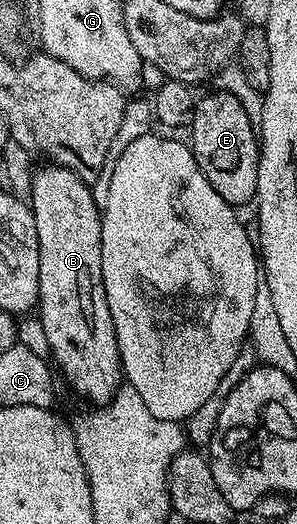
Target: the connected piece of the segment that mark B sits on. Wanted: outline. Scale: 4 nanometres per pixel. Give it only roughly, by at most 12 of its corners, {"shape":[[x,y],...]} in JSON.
{"shape":[[43,166],[29,203],[58,375],[109,403],[123,363],[101,274],[101,207]]}

